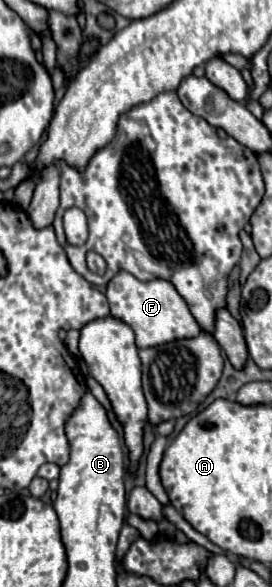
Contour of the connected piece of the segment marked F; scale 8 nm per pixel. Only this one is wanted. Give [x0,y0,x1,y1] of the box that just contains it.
[105,271,201,349]

